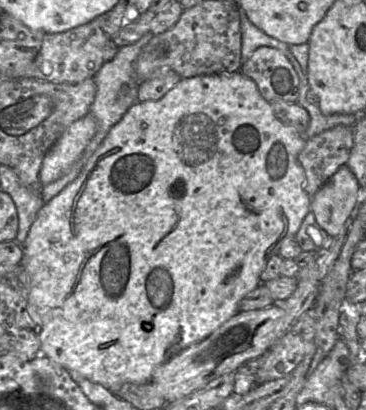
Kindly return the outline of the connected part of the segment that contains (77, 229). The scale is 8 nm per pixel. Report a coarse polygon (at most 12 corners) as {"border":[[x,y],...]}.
{"border":[[241,71],[136,102],[22,246],[41,355],[115,394],[311,211]]}

